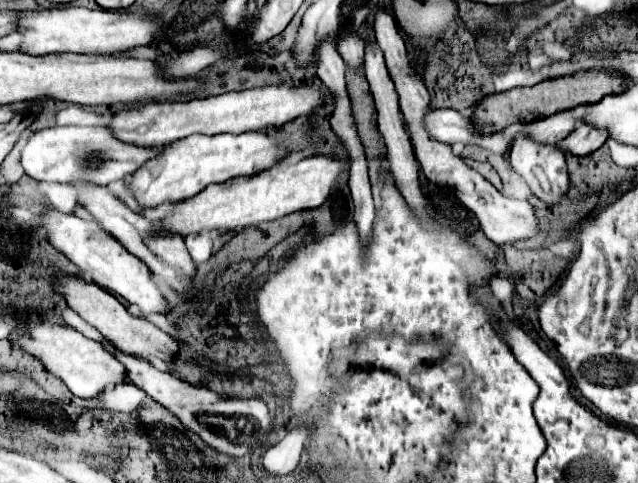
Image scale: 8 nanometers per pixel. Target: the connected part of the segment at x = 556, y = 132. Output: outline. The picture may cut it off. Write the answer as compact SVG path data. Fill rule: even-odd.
M562 110L546 118L538 118L530 124L524 124L524 132L528 132L534 140L540 140L544 144L558 144L564 140L580 122L582 118L576 116L574 110Z

